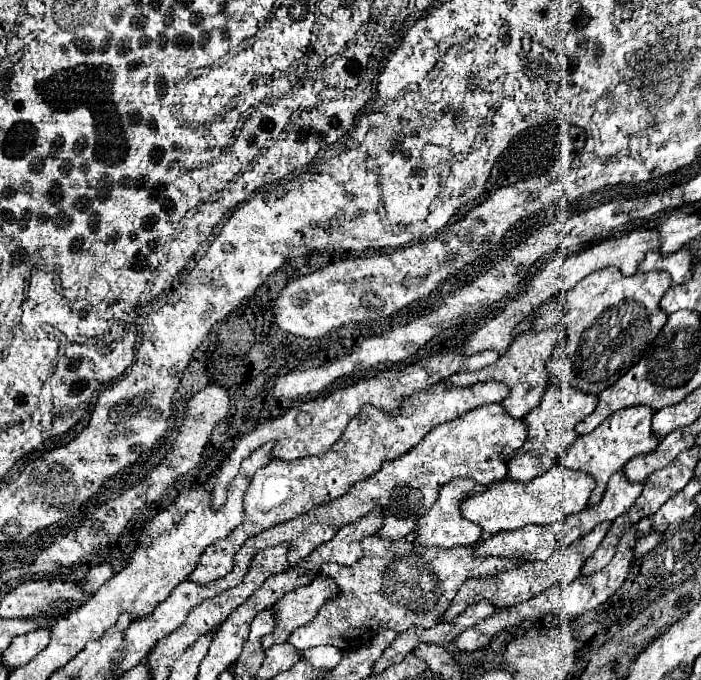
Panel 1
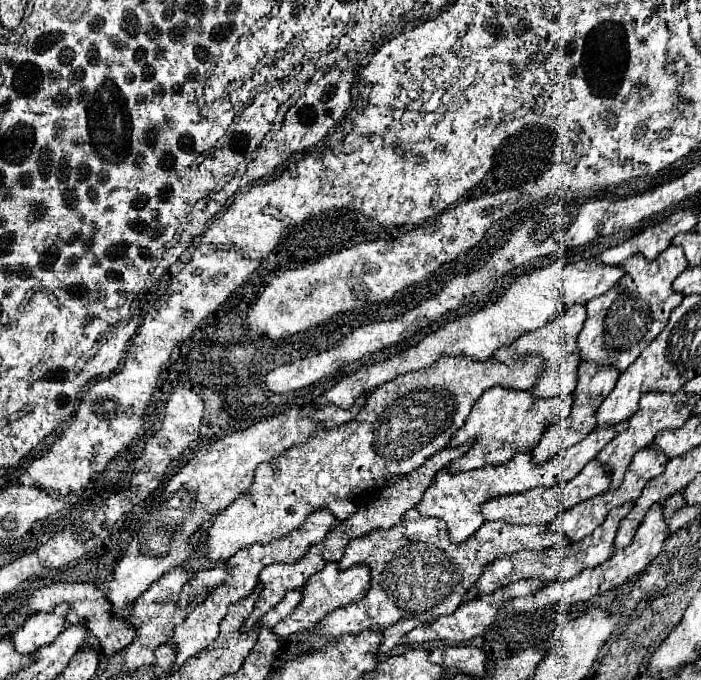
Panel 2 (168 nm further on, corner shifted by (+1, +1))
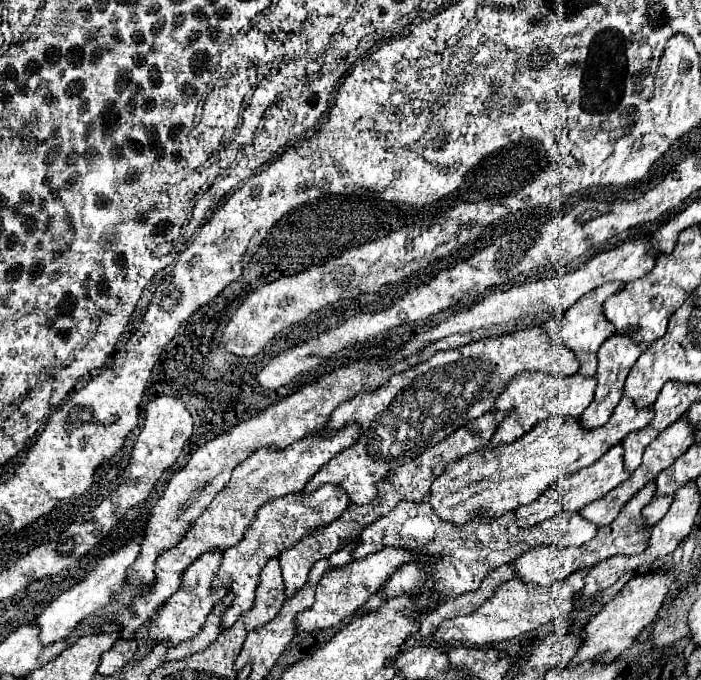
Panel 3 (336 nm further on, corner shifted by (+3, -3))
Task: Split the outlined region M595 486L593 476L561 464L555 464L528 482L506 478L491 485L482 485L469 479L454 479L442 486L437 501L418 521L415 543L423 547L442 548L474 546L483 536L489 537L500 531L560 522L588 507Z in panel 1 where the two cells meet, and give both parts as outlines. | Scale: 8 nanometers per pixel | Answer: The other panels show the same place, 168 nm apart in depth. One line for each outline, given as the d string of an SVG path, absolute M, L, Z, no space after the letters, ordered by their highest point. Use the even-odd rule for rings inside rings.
M555 464L547 472L528 480L515 482L508 478L492 482L483 493L472 494L461 502L461 513L466 520L478 524L483 536L489 537L500 531L510 531L528 525L546 526L588 507L596 481L585 472L571 470Z
M454 479L444 484L439 492L437 501L418 521L415 543L423 547L439 546L442 548L477 545L483 537L482 528L463 517L460 504L468 496L483 493L487 488L488 485L477 484L469 479Z

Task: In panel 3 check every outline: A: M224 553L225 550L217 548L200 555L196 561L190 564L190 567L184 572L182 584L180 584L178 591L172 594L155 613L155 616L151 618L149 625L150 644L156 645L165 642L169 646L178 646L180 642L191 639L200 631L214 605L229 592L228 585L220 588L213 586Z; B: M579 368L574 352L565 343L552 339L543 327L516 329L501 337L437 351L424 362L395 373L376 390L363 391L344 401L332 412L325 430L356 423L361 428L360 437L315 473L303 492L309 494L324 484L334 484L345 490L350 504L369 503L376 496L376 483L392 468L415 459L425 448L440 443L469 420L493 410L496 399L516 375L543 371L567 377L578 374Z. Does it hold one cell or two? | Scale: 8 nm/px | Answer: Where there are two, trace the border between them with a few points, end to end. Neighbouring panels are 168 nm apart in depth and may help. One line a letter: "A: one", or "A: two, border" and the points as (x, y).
A: one
B: one

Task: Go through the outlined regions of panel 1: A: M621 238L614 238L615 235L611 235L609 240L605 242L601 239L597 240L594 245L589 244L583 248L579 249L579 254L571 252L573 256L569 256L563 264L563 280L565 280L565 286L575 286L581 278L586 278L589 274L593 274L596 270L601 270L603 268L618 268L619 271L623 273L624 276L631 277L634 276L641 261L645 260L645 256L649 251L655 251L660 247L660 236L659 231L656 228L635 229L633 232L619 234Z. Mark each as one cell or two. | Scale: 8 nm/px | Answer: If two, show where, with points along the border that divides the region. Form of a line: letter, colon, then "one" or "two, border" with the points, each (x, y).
A: one

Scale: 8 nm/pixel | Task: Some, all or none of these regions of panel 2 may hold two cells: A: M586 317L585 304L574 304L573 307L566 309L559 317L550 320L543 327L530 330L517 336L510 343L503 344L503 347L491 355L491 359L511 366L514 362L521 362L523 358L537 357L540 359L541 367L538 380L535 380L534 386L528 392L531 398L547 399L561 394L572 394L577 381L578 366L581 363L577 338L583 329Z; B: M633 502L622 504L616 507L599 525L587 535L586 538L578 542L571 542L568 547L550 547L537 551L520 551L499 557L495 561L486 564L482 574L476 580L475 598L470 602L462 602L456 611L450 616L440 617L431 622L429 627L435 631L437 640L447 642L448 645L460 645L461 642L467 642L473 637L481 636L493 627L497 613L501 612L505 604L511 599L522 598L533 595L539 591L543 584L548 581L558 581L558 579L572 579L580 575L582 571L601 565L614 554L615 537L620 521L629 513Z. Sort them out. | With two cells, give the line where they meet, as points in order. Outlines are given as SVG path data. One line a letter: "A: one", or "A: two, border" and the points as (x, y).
A: one
B: two, border (542, 584), (534, 578), (521, 579), (501, 586), (492, 593), (476, 597)

